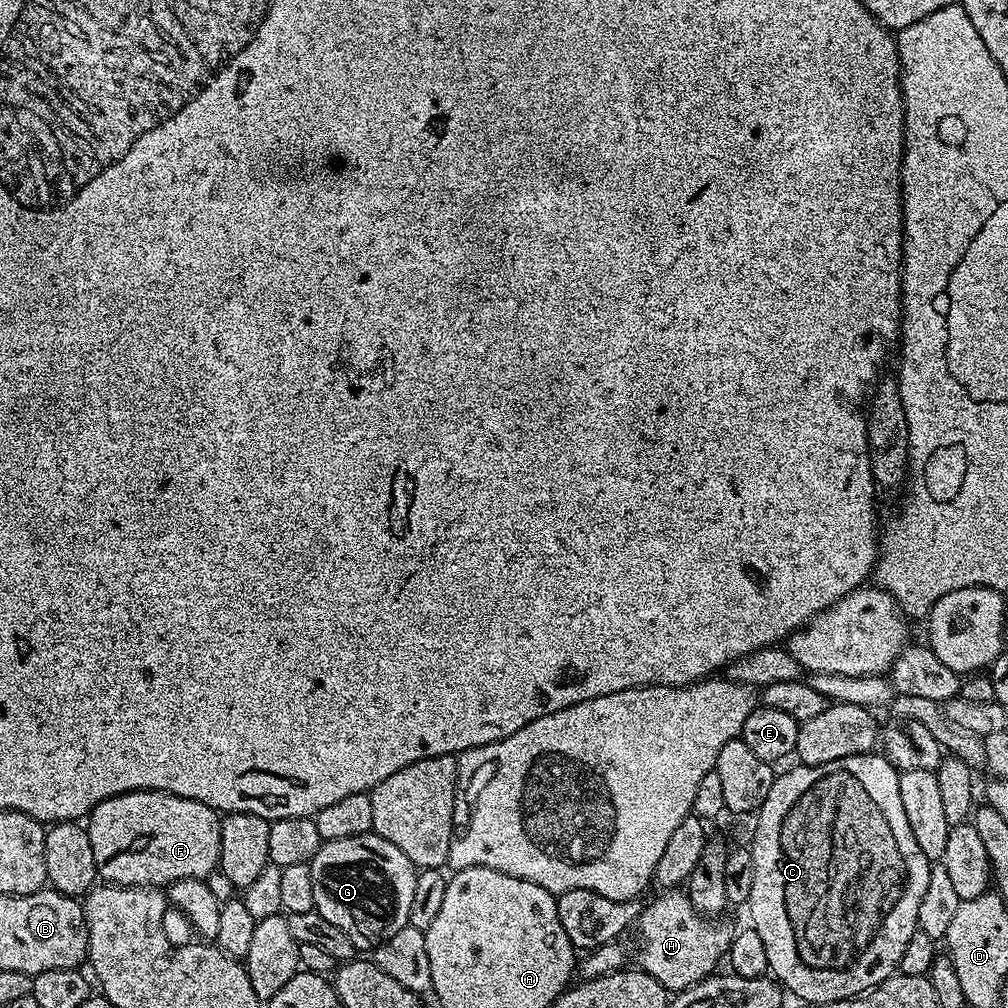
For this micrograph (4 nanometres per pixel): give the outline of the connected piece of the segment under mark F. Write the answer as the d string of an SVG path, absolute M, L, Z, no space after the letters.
M127 792L114 798L106 798L106 802L98 802L98 806L94 806L94 810L89 812L86 817L90 846L94 850L97 877L99 877L104 884L115 884L122 888L163 889L169 884L174 884L186 878L203 880L212 872L217 871L220 862L220 843L222 842L222 834L220 833L221 819L221 813L217 812L215 808L206 806L202 802L194 802L190 798L176 796L172 792Z

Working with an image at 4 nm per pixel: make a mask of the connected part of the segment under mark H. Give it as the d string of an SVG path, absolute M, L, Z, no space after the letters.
M680 890L665 891L638 912L634 931L640 935L640 949L634 952L639 971L650 974L669 993L675 994L702 982L713 975L727 957L734 928L723 924L723 919L703 916Z

